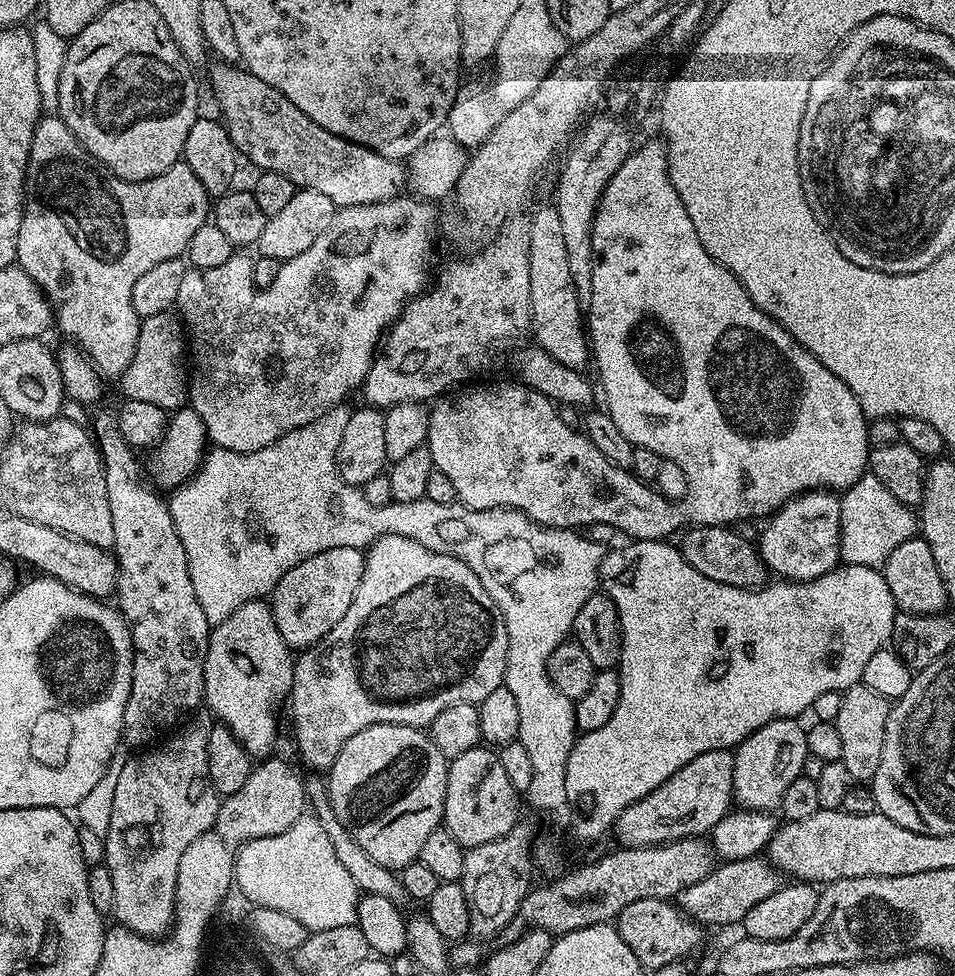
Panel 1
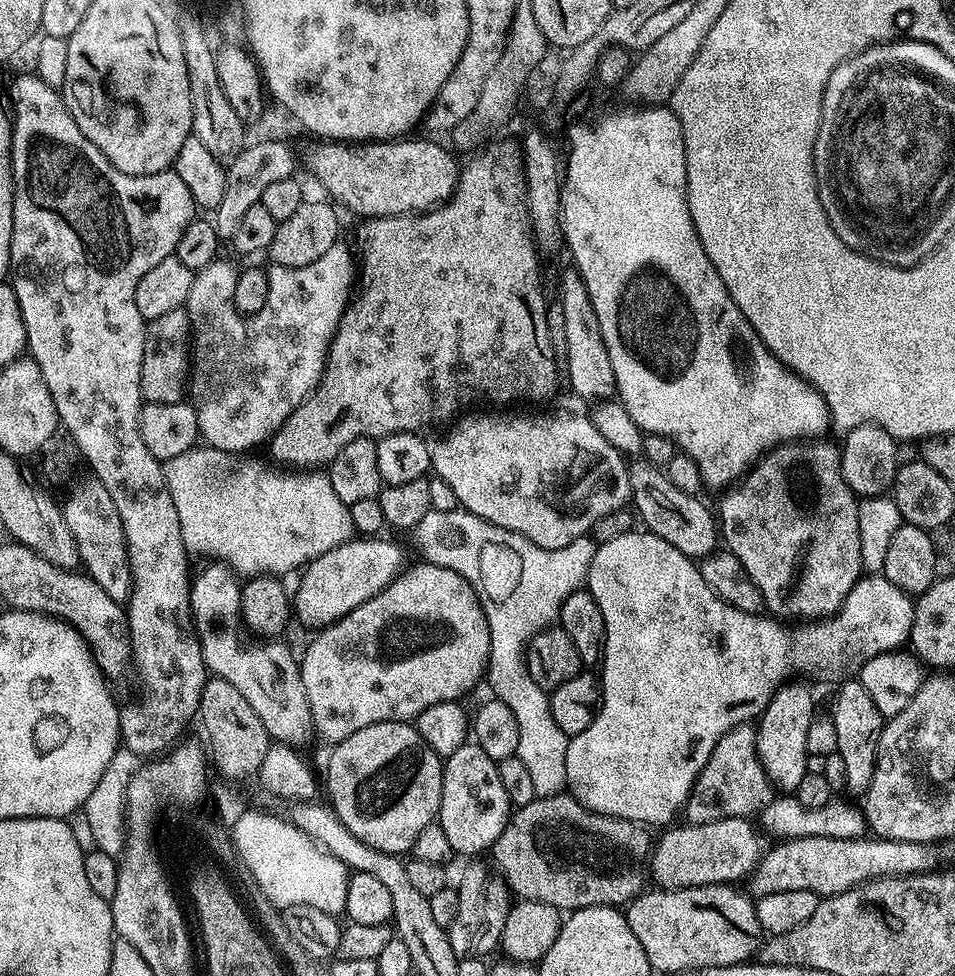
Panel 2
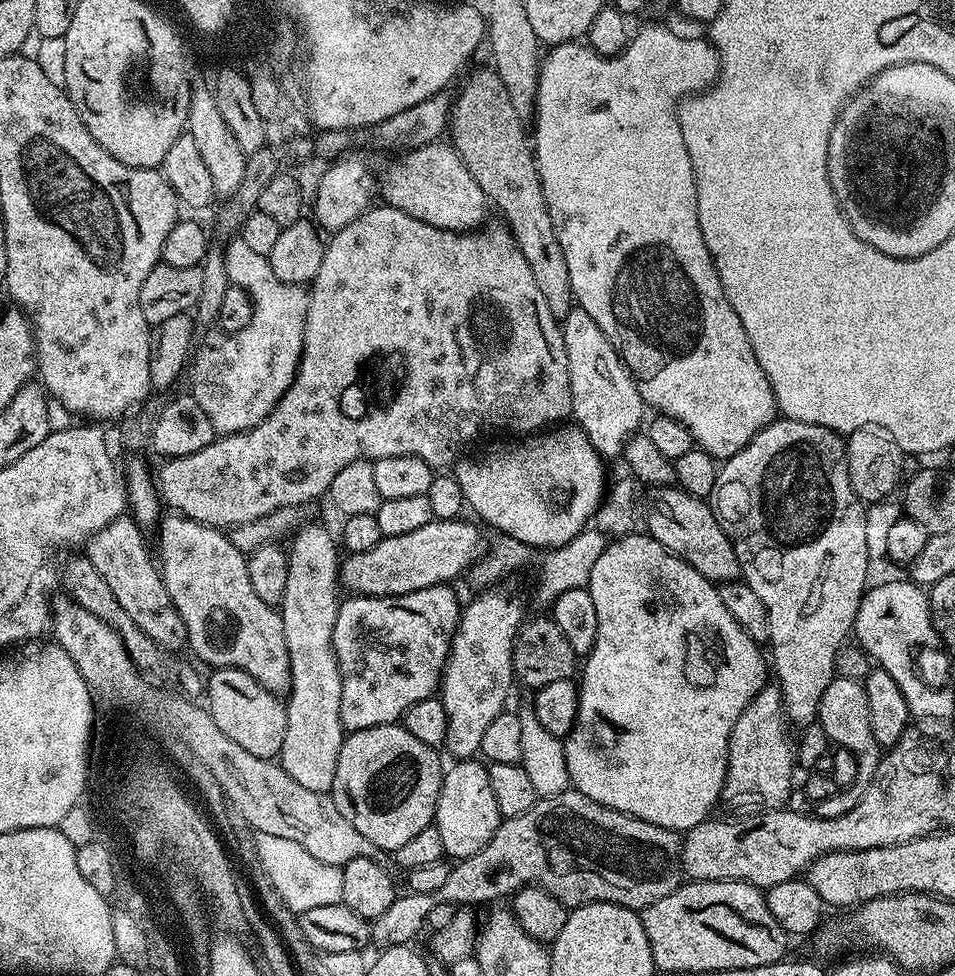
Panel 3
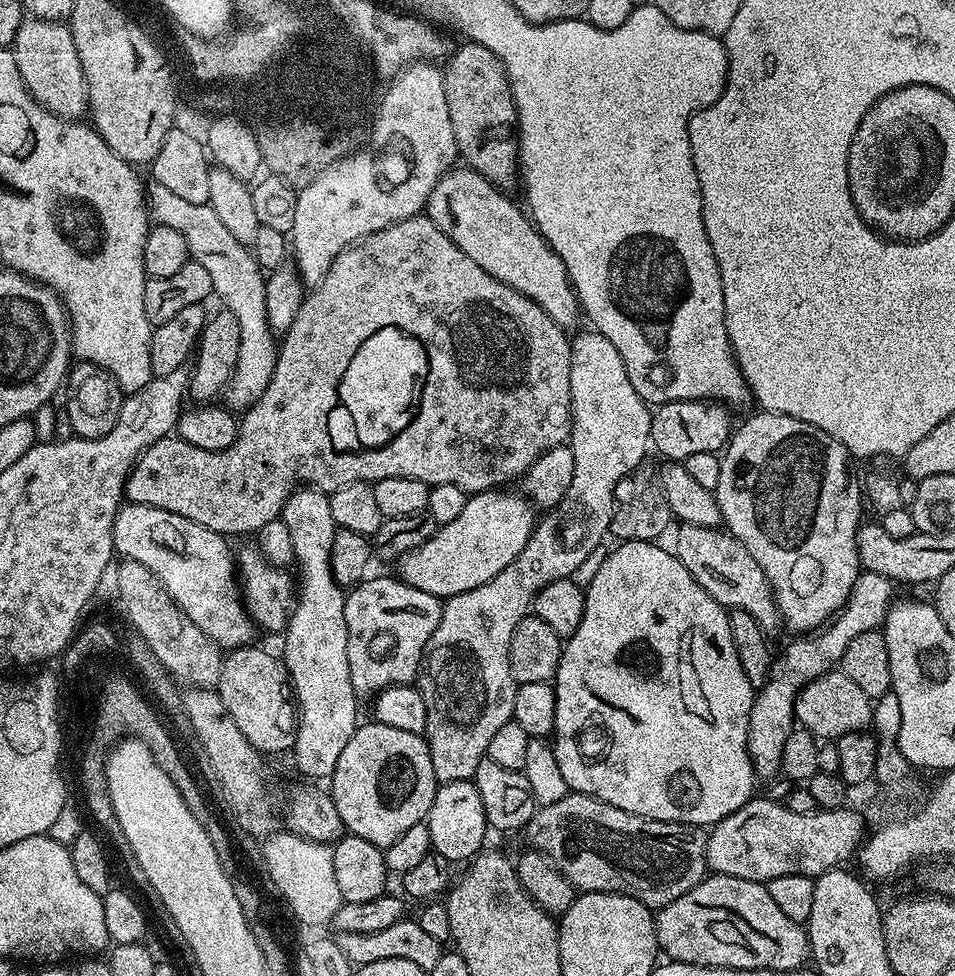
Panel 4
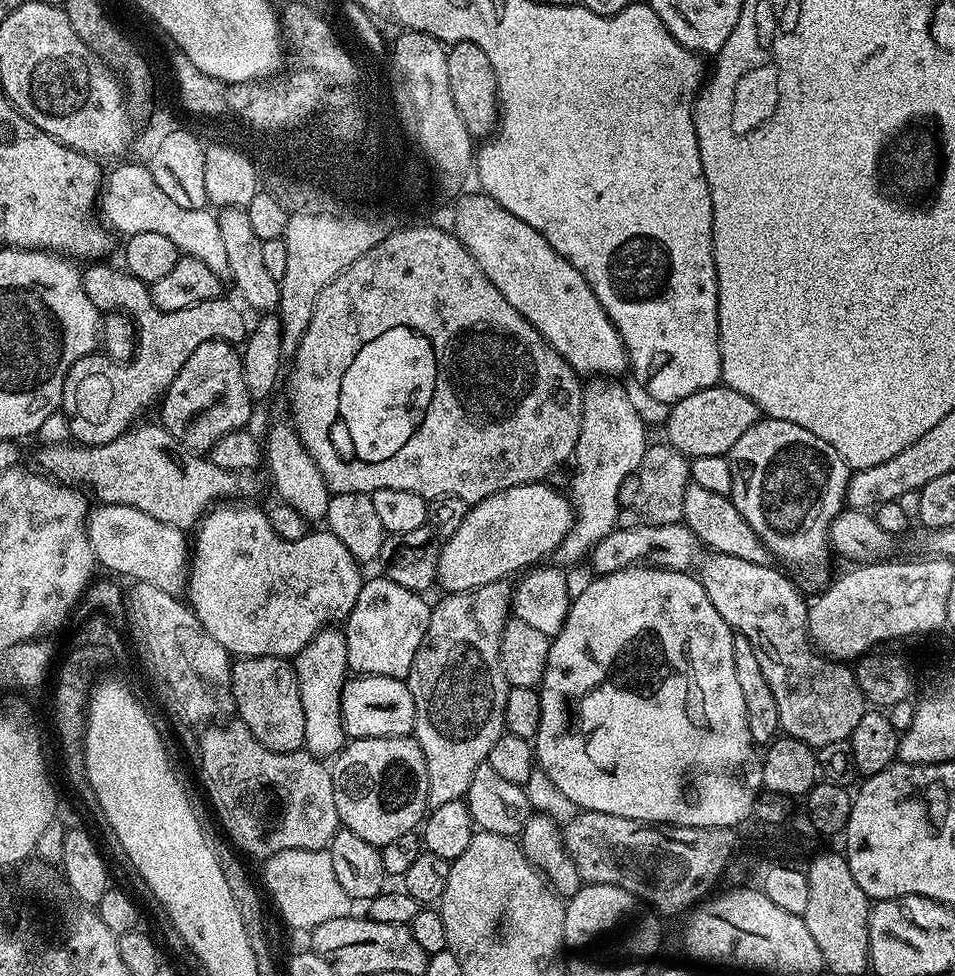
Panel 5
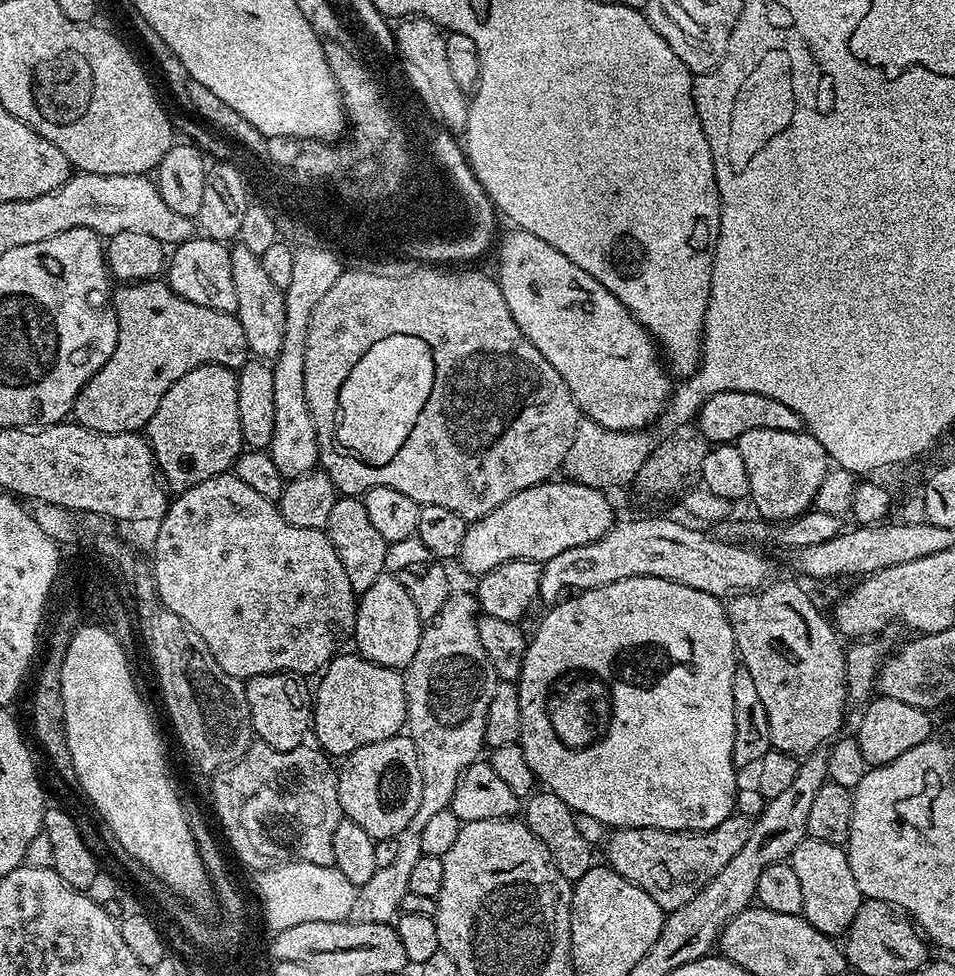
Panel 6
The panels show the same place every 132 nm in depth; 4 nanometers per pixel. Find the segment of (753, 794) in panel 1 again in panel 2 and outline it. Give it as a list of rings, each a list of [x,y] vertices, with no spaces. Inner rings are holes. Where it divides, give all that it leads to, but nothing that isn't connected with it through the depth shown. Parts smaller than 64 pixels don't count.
[[[789,682],[779,688],[770,698],[766,710],[758,717],[756,729],[756,757],[760,759],[762,770],[768,776],[769,785],[776,784],[781,793],[795,793],[798,782],[808,771],[806,770],[806,734],[810,722],[817,716],[818,708],[812,701],[812,692],[804,682]]]

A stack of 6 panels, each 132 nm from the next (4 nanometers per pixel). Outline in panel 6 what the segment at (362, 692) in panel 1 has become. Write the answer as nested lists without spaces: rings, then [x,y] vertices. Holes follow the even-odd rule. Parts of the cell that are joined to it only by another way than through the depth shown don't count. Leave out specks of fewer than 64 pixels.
[[[395,575],[379,576],[370,590],[359,593],[356,606],[355,651],[364,659],[397,670],[407,669],[418,650],[422,621],[418,606],[410,599],[410,594],[396,580]]]

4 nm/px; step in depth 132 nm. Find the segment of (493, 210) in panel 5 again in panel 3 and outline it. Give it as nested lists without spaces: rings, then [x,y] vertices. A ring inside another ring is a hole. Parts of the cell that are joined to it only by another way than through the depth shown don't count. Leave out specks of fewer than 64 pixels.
[[[451,143],[422,144],[402,156],[389,166],[384,180],[382,176],[378,184],[379,195],[384,195],[383,203],[387,207],[399,208],[407,216],[451,232],[470,232],[483,225],[480,223],[484,220],[486,206],[484,192]]]

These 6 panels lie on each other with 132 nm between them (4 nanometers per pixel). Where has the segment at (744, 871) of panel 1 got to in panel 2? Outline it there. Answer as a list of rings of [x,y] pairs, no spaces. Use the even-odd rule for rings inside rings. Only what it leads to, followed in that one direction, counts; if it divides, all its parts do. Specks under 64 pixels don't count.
[[[802,837],[773,843],[773,848],[763,853],[759,864],[752,869],[753,897],[779,894],[782,890],[810,890],[821,898],[842,894],[867,880],[881,880],[884,876],[917,876],[937,867],[932,857],[931,844],[863,838],[835,840],[826,837]]]

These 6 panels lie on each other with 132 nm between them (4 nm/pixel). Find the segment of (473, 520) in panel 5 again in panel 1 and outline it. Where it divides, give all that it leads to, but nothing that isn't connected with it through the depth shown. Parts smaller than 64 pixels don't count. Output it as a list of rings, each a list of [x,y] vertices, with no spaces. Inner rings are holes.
[[[338,546],[334,550],[326,550],[322,554],[314,554],[314,558],[306,558],[306,562],[298,562],[294,570],[286,570],[273,590],[270,603],[274,620],[278,622],[278,634],[293,650],[312,647],[338,622],[342,622],[342,614],[350,610],[350,602],[354,602],[354,594],[358,590],[358,582],[362,582],[365,553],[359,548]]]

